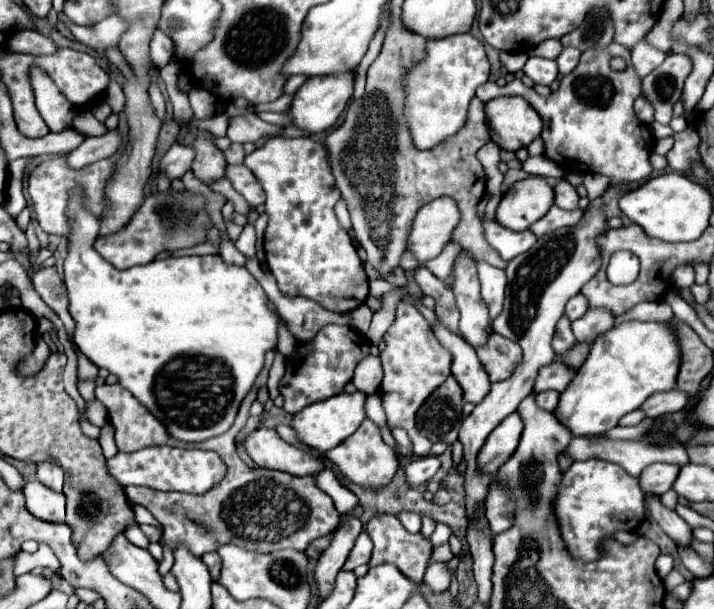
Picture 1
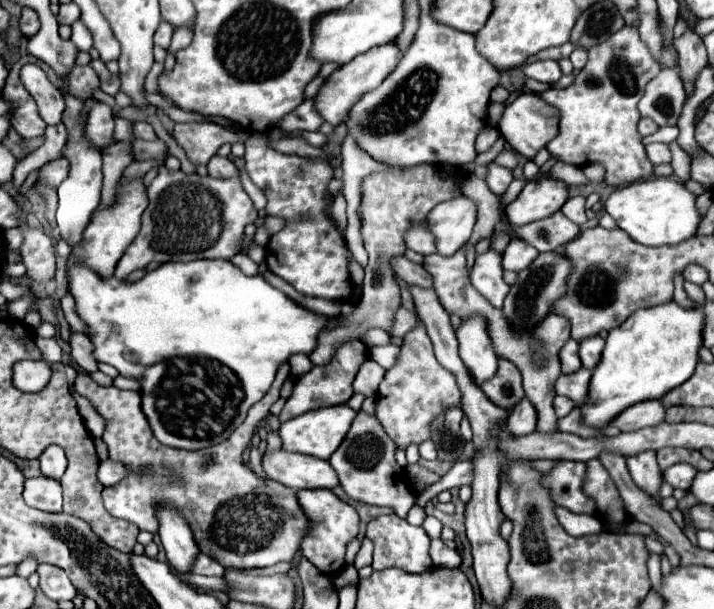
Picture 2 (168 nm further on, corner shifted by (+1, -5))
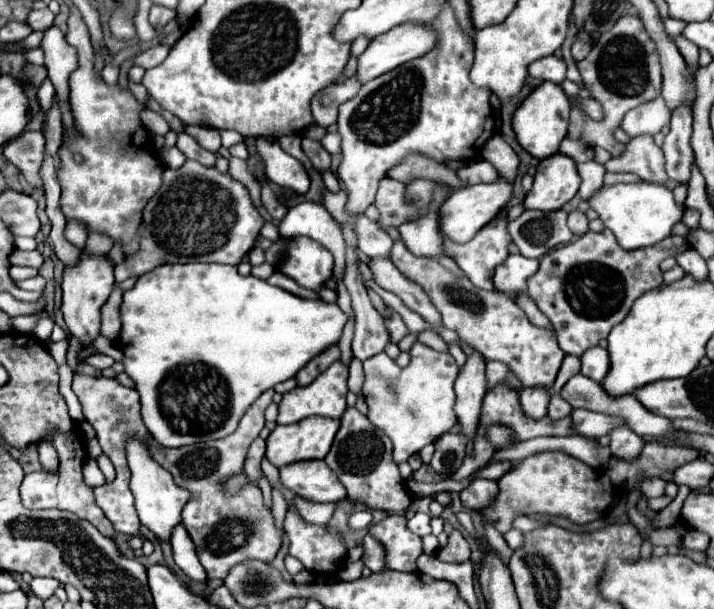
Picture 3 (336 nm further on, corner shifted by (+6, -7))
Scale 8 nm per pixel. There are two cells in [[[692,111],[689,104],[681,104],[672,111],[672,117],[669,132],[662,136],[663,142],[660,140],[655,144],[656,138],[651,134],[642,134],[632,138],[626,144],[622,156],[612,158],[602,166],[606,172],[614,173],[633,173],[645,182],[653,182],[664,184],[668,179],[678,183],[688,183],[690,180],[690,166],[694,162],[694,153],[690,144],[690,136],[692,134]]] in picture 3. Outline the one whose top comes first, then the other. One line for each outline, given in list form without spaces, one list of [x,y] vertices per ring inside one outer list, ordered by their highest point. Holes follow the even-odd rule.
[[[681,104],[672,111],[669,132],[660,140],[664,155],[665,173],[668,179],[678,183],[688,183],[690,166],[694,153],[690,144],[692,134],[692,111],[689,104]]]
[[[651,134],[632,138],[626,144],[622,156],[612,158],[602,166],[606,172],[633,173],[645,182],[664,184],[668,177],[665,173],[664,155],[659,142]]]

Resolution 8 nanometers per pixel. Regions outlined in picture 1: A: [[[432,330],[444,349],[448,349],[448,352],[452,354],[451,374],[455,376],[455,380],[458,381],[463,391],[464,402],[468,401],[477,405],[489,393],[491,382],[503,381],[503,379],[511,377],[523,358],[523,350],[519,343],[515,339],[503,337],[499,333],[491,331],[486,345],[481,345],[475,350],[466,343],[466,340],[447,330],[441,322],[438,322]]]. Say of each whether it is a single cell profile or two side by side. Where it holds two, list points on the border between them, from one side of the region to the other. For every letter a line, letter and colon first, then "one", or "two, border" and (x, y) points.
A: two, border (476, 350), (476, 356), (486, 371), (490, 382)

